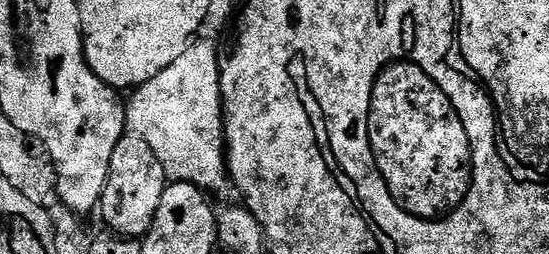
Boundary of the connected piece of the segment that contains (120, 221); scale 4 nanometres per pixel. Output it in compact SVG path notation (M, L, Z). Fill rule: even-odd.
M129 134L122 136L120 142L116 142L116 150L112 150L110 173L106 179L106 189L102 191L100 213L110 227L107 229L123 238L145 236L156 218L167 183L164 166L160 166L160 158L152 154L152 146L148 146L144 138Z

